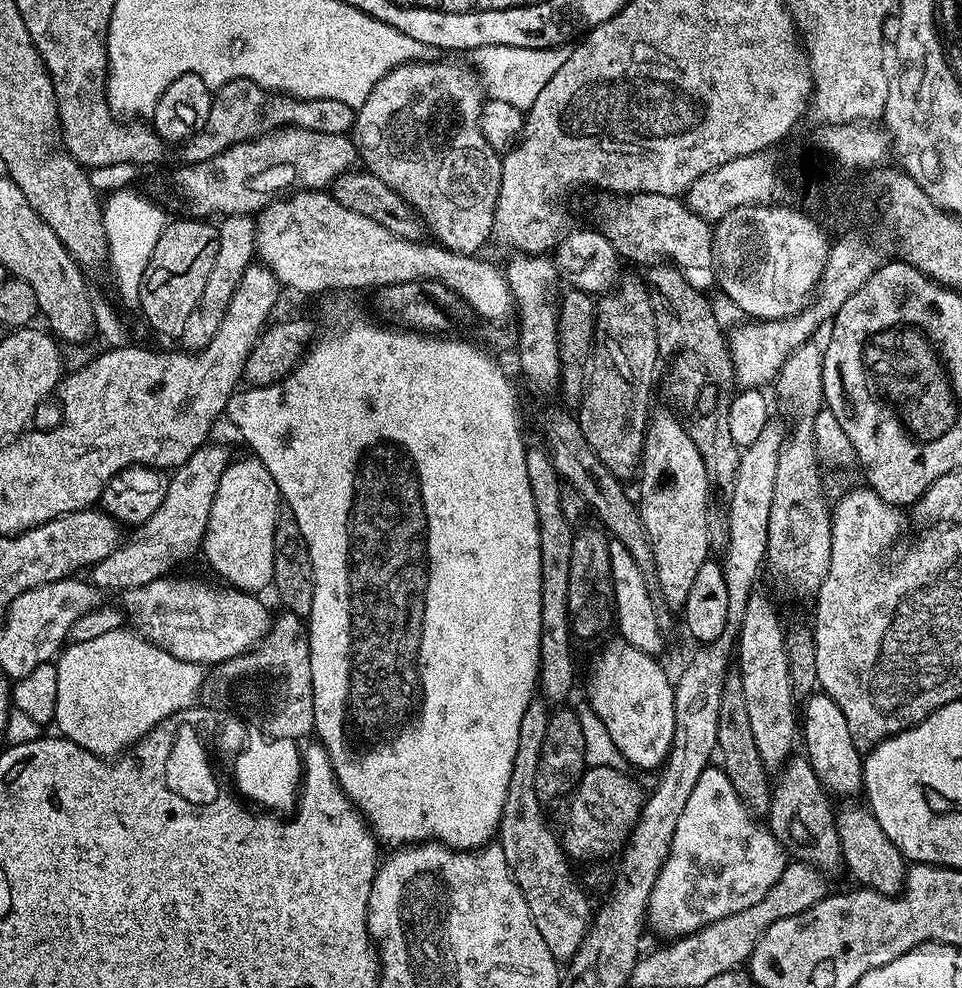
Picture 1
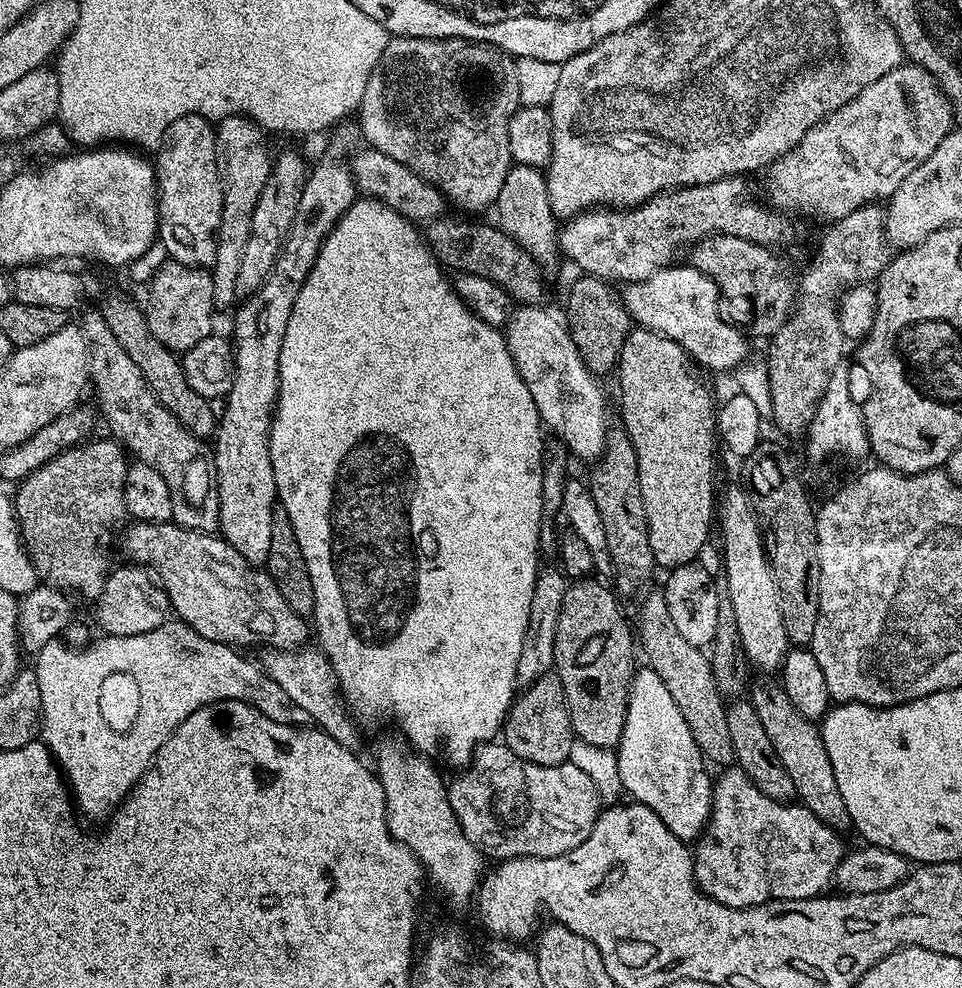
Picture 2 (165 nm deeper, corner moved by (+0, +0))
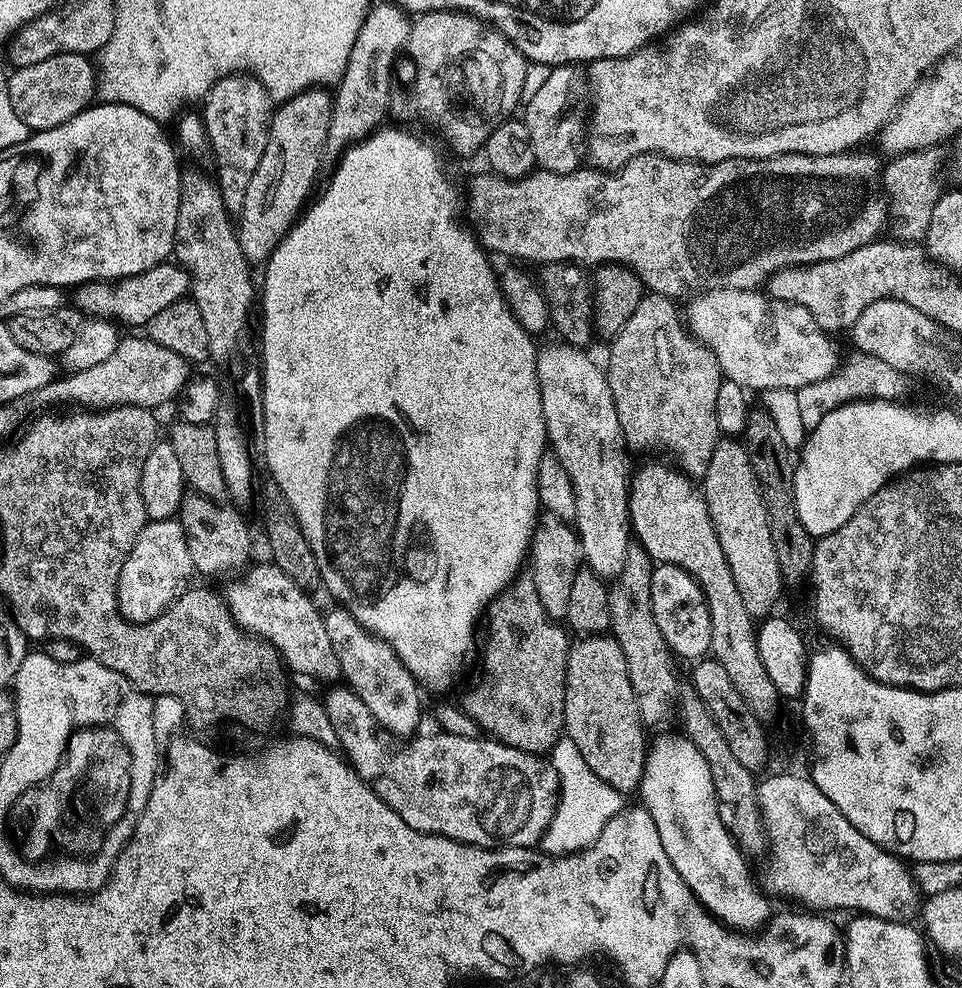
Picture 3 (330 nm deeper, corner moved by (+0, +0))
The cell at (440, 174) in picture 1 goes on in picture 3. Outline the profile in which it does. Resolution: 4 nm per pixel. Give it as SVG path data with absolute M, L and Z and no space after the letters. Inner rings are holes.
M422 12L415 17L412 23L412 30L408 35L408 43L406 45L406 60L412 63L412 76L395 77L392 93L390 94L390 102L388 103L388 111L391 119L396 119L396 122L408 122L404 120L425 120L428 124L433 124L434 127L440 131L440 136L457 152L460 156L472 156L481 151L484 143L490 138L490 134L494 134L496 127L502 121L509 119L513 115L512 112L521 107L524 95L522 94L522 85L526 82L526 70L529 66L529 61L524 59L524 55L514 47L497 28L492 27L491 24L485 24L484 21L479 20L476 16L469 16L466 12Z

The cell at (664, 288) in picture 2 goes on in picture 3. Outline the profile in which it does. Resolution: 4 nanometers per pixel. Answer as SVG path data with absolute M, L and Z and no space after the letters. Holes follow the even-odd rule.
M729 288L701 292L689 300L692 300L688 312L686 308L689 332L712 351L727 379L753 393L763 394L775 388L797 390L821 382L842 364L842 355L832 341L835 339L822 331L802 306L782 303L774 306L763 291Z

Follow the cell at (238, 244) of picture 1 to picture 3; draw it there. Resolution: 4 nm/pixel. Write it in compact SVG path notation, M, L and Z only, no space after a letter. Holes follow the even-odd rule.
M247 74L222 77L203 98L202 119L208 135L207 145L210 152L212 148L216 155L219 168L214 178L219 185L222 202L230 214L238 214L242 210L250 178L254 178L254 170L258 170L258 162L266 151L273 111L274 102L266 86L262 86L262 82L258 82L255 76Z

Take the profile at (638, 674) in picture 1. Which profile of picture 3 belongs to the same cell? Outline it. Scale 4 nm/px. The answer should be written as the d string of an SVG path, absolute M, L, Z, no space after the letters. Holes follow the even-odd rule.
M683 734L660 736L656 741L653 739L647 749L638 796L644 799L641 800L642 807L650 814L650 818L654 818L654 826L658 826L658 838L662 838L666 858L674 862L674 870L682 874L682 882L690 886L690 890L696 895L696 901L725 928L731 928L741 934L752 934L763 929L770 919L769 897L761 891L757 881L756 884L752 881L752 876L748 873L749 861L736 845L732 833L728 831L720 801L716 798L714 778L710 778L710 766L706 766L706 758L702 758L698 746L694 746L694 742L690 742Z

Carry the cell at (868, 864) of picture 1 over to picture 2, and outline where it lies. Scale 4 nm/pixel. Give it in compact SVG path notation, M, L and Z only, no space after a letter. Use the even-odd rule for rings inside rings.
M779 683L755 684L750 688L751 702L770 737L770 743L774 745L774 751L778 753L778 758L782 758L782 766L786 766L786 774L790 774L794 782L795 799L822 818L822 822L837 830L847 829L850 821L846 802L842 802L842 794L838 791L838 778L834 778L834 766L830 766L830 754L826 754L819 727L794 710L794 702L786 698Z

